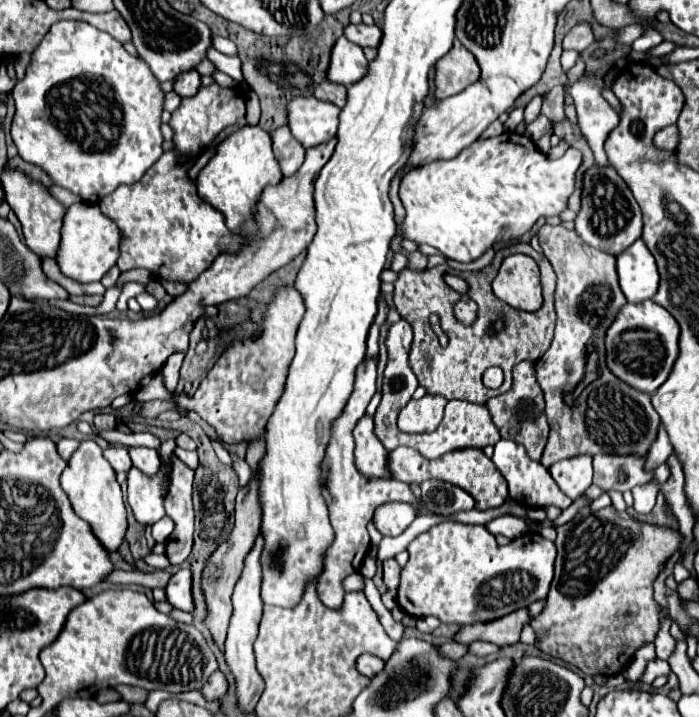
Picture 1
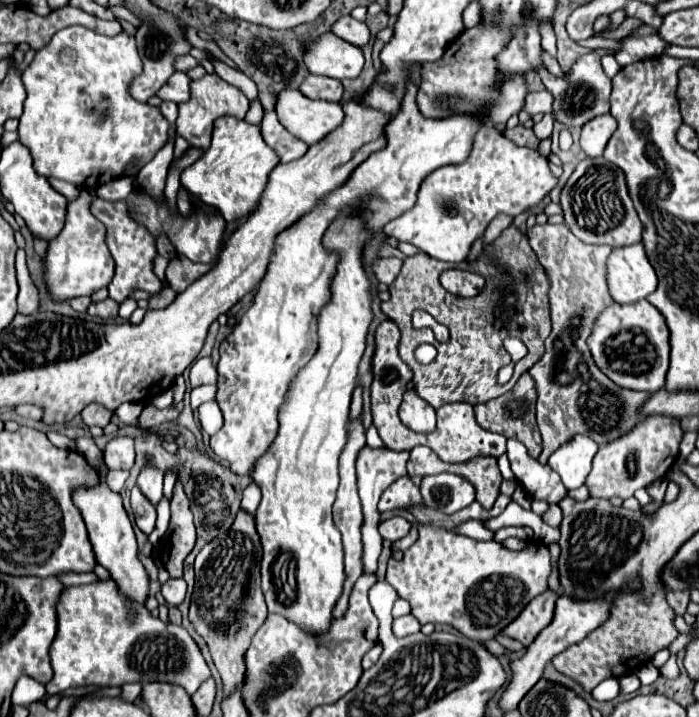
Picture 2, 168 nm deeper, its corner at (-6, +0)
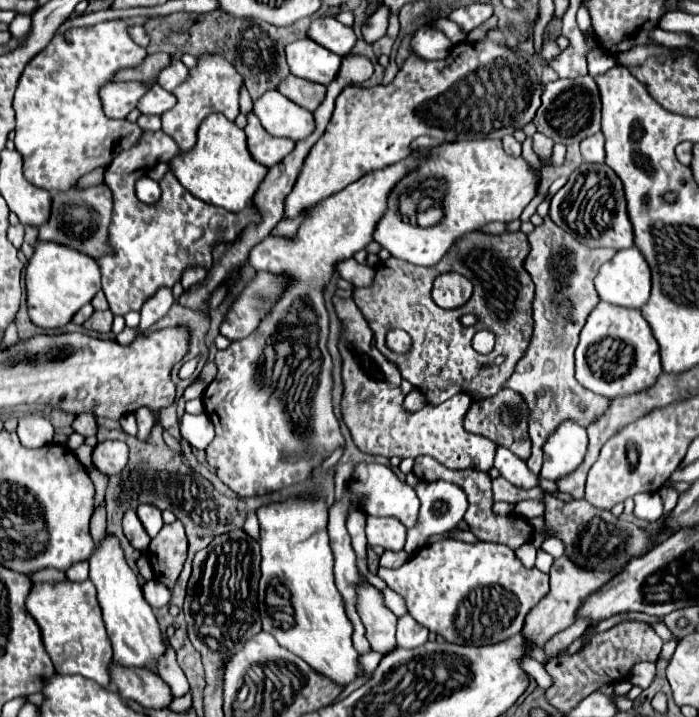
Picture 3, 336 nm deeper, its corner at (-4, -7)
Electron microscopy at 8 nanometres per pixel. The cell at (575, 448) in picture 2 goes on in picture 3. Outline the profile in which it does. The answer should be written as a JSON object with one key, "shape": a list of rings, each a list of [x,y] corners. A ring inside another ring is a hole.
{"shape":[[[563,422],[547,440],[543,452],[545,462],[541,468],[541,478],[545,480],[561,480],[571,470],[583,462],[587,452],[587,432],[575,422]]]}

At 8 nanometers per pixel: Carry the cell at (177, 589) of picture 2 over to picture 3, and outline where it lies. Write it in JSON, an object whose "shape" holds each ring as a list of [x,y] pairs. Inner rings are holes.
{"shape":[[[149,580],[143,584],[143,592],[145,592],[145,600],[153,606],[153,608],[161,608],[167,606],[171,602],[171,590],[161,584],[159,580]]]}

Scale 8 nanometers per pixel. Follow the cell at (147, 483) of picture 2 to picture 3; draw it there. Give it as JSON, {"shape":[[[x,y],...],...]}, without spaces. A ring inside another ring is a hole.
{"shape":[[[149,504],[139,506],[139,508],[137,508],[137,516],[139,516],[143,528],[147,530],[147,534],[149,534],[151,538],[155,538],[155,536],[159,534],[159,530],[163,528],[161,510],[157,510],[157,506],[149,506]]]}

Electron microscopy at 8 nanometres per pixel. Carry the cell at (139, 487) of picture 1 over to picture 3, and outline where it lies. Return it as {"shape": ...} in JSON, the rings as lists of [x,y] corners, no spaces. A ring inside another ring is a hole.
{"shape":[[[135,510],[125,512],[125,516],[123,516],[123,532],[125,532],[125,536],[129,538],[129,542],[137,550],[145,550],[149,546],[149,542],[151,542],[151,538],[145,534],[145,528],[141,526]]]}

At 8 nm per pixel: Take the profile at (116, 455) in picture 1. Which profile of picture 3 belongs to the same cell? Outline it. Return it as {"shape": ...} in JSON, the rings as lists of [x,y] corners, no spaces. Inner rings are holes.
{"shape":[[[99,442],[93,450],[93,464],[107,476],[121,474],[129,462],[129,446],[125,442]]]}

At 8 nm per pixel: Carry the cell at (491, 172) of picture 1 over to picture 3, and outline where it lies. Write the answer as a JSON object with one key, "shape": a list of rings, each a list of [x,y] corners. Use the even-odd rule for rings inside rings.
{"shape":[[[465,140],[465,142],[449,142],[437,146],[433,150],[431,160],[421,164],[413,174],[403,178],[389,196],[389,210],[379,220],[377,230],[373,234],[375,242],[379,242],[385,250],[389,250],[395,258],[407,260],[417,266],[437,266],[441,258],[449,252],[453,242],[467,232],[475,232],[489,222],[511,222],[521,216],[525,206],[537,194],[539,178],[535,170],[523,160],[523,156],[509,156],[501,140]],[[413,190],[427,196],[427,190],[437,190],[435,200],[443,204],[445,218],[437,226],[421,228],[411,224],[411,220],[401,214],[399,202],[405,196],[411,196]]]}

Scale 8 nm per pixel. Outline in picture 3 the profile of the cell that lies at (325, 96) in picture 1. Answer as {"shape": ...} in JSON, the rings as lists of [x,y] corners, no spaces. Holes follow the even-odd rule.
{"shape":[[[289,76],[285,78],[279,88],[281,94],[285,94],[289,100],[293,100],[295,104],[307,108],[307,110],[317,110],[317,106],[321,104],[321,98],[325,98],[325,86],[317,84],[317,82],[307,82],[303,78],[297,76]]]}

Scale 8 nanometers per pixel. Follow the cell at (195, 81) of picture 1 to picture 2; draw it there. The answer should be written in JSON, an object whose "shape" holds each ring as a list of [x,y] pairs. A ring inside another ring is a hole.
{"shape":[[[173,73],[167,83],[157,91],[157,97],[163,101],[173,101],[173,103],[181,103],[189,99],[189,85],[191,79],[185,73]]]}

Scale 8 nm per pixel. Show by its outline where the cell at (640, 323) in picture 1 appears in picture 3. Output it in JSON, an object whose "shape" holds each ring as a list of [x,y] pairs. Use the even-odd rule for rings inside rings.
{"shape":[[[601,302],[589,314],[575,350],[575,378],[581,386],[607,398],[619,398],[651,388],[661,372],[659,344],[653,338],[651,326],[643,318],[641,310]]]}

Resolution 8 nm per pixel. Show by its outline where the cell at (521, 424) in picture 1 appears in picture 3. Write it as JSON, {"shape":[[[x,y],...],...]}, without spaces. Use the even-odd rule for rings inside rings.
{"shape":[[[501,390],[497,396],[489,398],[489,400],[471,404],[471,410],[469,410],[467,420],[465,420],[465,428],[469,432],[477,432],[477,434],[487,436],[497,446],[505,446],[513,454],[517,454],[521,460],[527,460],[529,454],[531,454],[531,438],[529,438],[529,432],[527,432],[527,416],[529,416],[529,408],[525,406],[525,400],[521,398],[521,394],[517,394],[515,390]]]}

